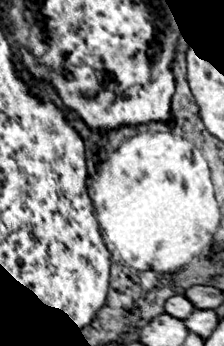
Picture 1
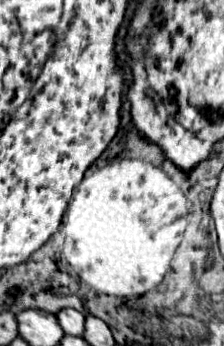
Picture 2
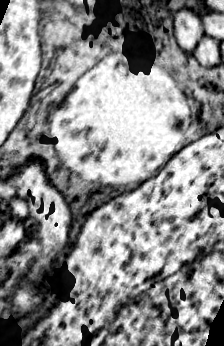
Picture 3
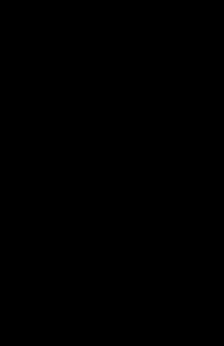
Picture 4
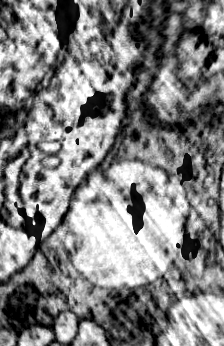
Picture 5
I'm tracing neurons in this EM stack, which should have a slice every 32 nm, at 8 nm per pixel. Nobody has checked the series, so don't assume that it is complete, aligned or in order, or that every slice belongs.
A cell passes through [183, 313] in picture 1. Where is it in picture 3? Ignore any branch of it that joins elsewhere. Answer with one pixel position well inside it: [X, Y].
[201, 54]

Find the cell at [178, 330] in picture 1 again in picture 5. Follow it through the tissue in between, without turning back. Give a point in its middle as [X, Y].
[33, 342]

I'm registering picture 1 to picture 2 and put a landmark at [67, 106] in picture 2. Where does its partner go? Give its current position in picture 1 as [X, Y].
[28, 151]

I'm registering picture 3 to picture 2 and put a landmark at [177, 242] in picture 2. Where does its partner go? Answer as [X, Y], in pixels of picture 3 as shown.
[77, 82]

